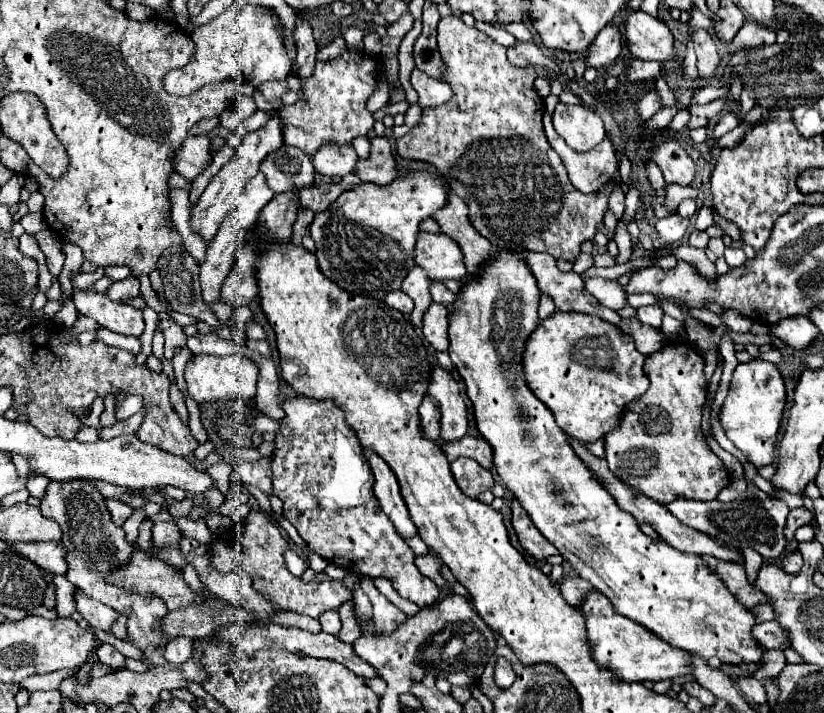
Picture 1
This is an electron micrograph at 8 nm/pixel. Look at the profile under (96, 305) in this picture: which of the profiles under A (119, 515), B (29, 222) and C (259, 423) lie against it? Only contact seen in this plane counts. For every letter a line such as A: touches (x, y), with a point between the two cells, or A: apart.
A: apart
B: apart
C: apart

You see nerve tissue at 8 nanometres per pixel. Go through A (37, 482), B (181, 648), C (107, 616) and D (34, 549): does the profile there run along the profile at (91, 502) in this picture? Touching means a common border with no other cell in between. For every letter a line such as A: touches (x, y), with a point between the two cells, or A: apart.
A: touches (46, 490)
B: touches (163, 653)
C: touches (98, 600)
D: touches (65, 556)

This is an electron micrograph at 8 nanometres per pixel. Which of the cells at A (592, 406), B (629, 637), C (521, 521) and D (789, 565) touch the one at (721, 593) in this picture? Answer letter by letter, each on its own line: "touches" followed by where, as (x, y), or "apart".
A: touches (532, 390)
B: touches (641, 625)
C: touches (535, 525)
D: apart

